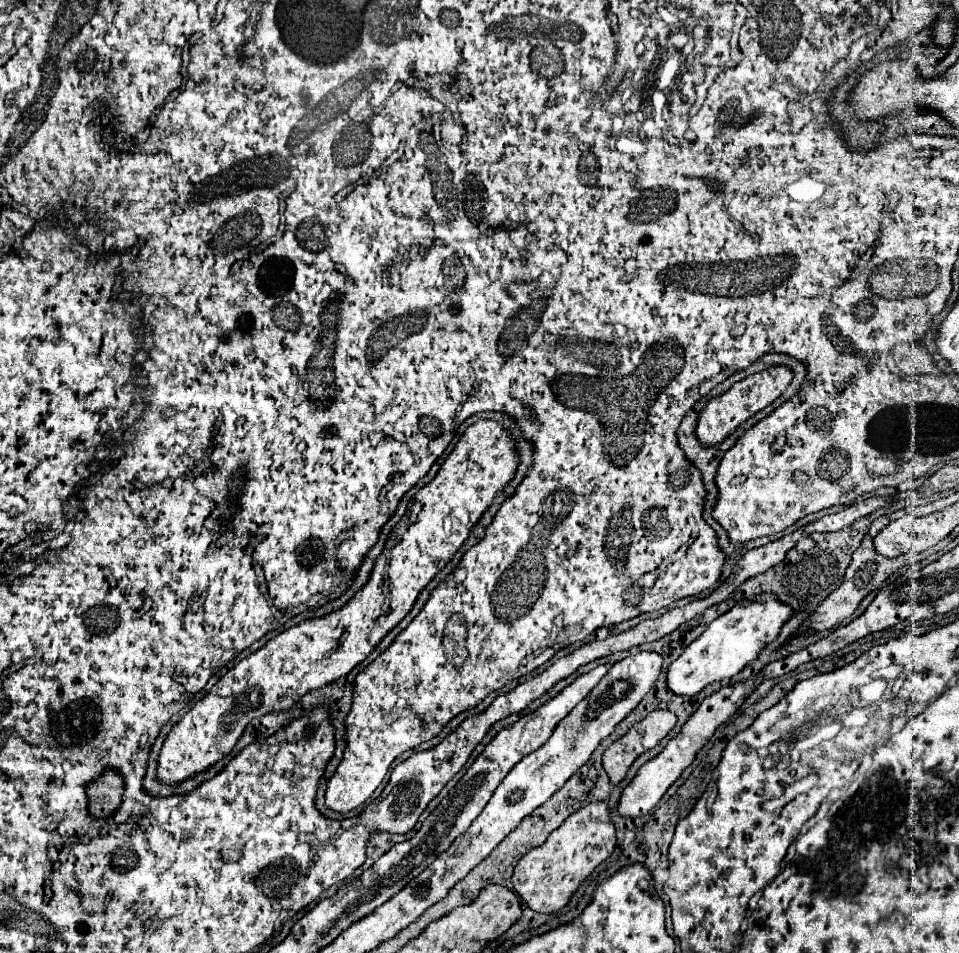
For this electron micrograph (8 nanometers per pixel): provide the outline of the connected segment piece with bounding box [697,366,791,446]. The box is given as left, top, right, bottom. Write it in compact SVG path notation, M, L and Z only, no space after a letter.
M773 366L733 384L727 392L709 400L709 404L705 404L705 408L701 410L701 416L697 418L697 440L701 440L701 444L713 444L713 446L721 444L747 418L751 418L753 414L769 406L773 400L777 400L789 382L791 382L791 370L785 366Z

